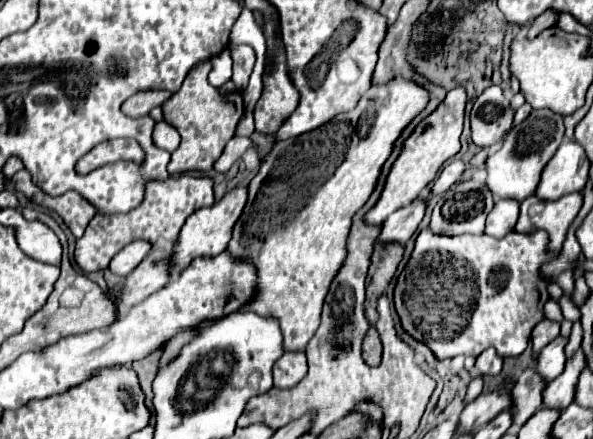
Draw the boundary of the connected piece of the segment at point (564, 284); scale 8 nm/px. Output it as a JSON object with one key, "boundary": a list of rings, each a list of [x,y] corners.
{"boundary":[[[572,270],[560,272],[560,276],[556,278],[556,284],[564,290],[564,296],[572,298],[572,292],[574,292],[574,274],[572,274]]]}

